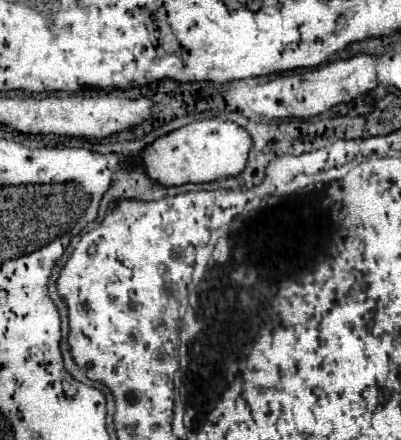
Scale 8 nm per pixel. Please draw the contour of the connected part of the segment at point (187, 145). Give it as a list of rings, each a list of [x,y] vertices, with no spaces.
[[[204,119],[190,123],[178,131],[160,137],[142,151],[142,161],[146,173],[162,185],[184,185],[184,183],[206,183],[214,179],[232,177],[244,171],[248,161],[248,149],[252,139],[248,133],[232,121]]]

